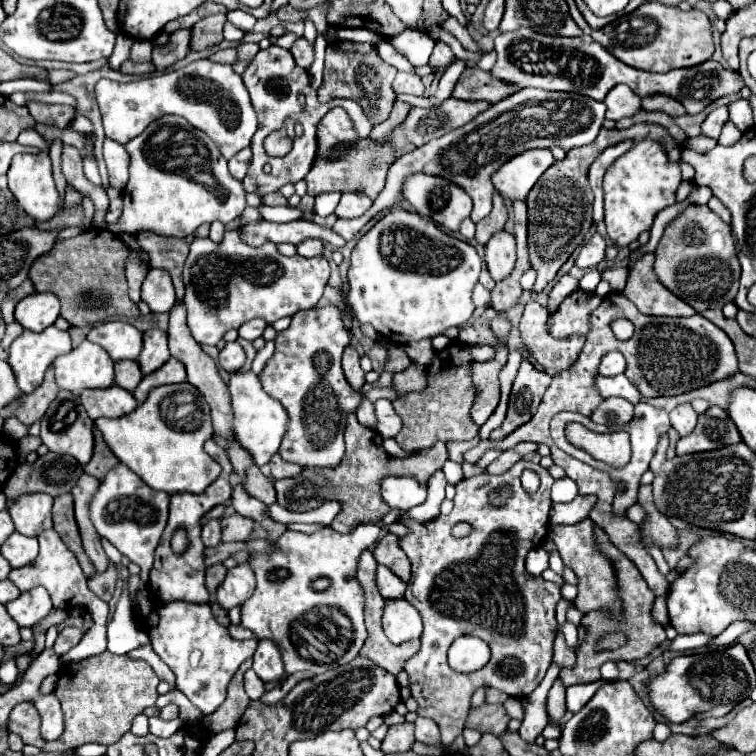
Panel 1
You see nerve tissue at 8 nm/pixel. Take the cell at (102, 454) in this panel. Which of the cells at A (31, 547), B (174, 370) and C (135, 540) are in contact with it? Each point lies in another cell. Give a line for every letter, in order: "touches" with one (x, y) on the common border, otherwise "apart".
A: apart
B: apart
C: touches (110, 470)

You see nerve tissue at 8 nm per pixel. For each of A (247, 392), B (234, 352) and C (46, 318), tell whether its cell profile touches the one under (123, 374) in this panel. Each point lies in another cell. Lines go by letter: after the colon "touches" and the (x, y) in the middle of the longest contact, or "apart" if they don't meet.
A: apart
B: apart
C: apart

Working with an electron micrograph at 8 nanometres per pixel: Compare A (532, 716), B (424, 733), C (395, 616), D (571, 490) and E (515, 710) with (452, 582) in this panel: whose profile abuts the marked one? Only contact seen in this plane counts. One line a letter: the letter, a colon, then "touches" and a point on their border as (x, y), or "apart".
A: touches (539, 682)
B: touches (436, 724)
C: touches (418, 614)
D: touches (550, 491)
E: touches (515, 697)

